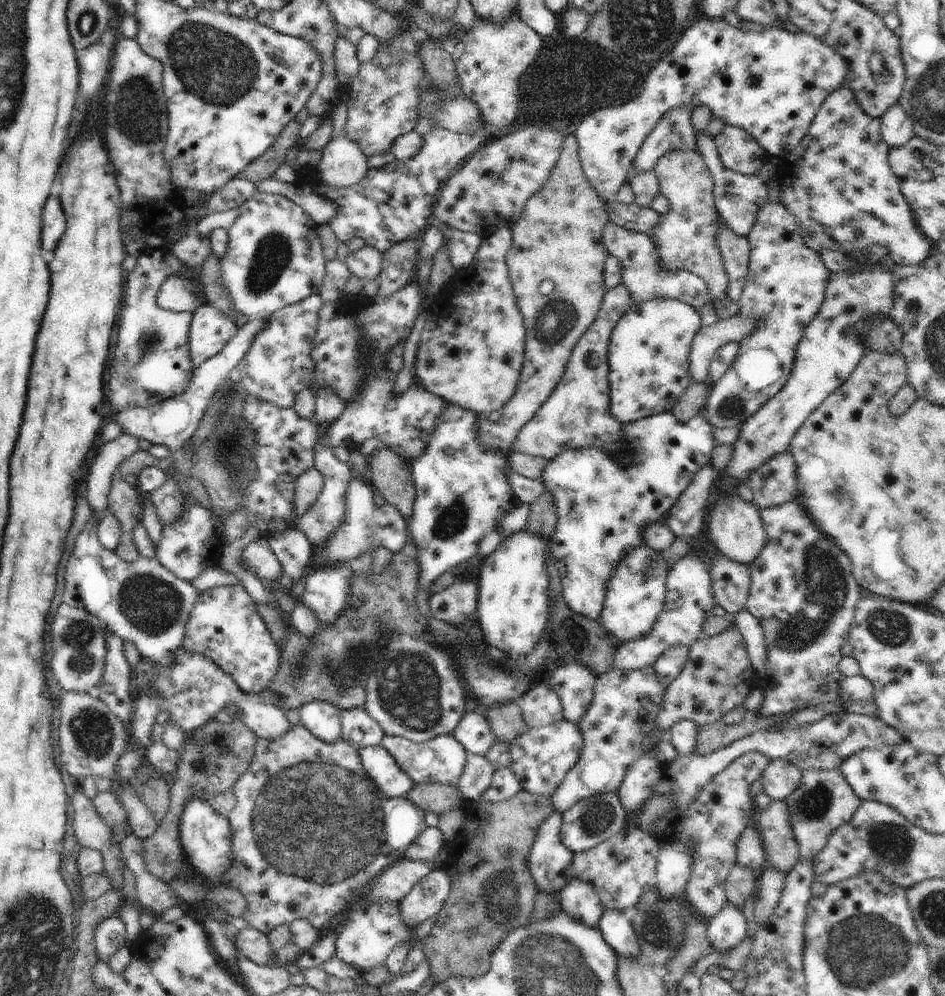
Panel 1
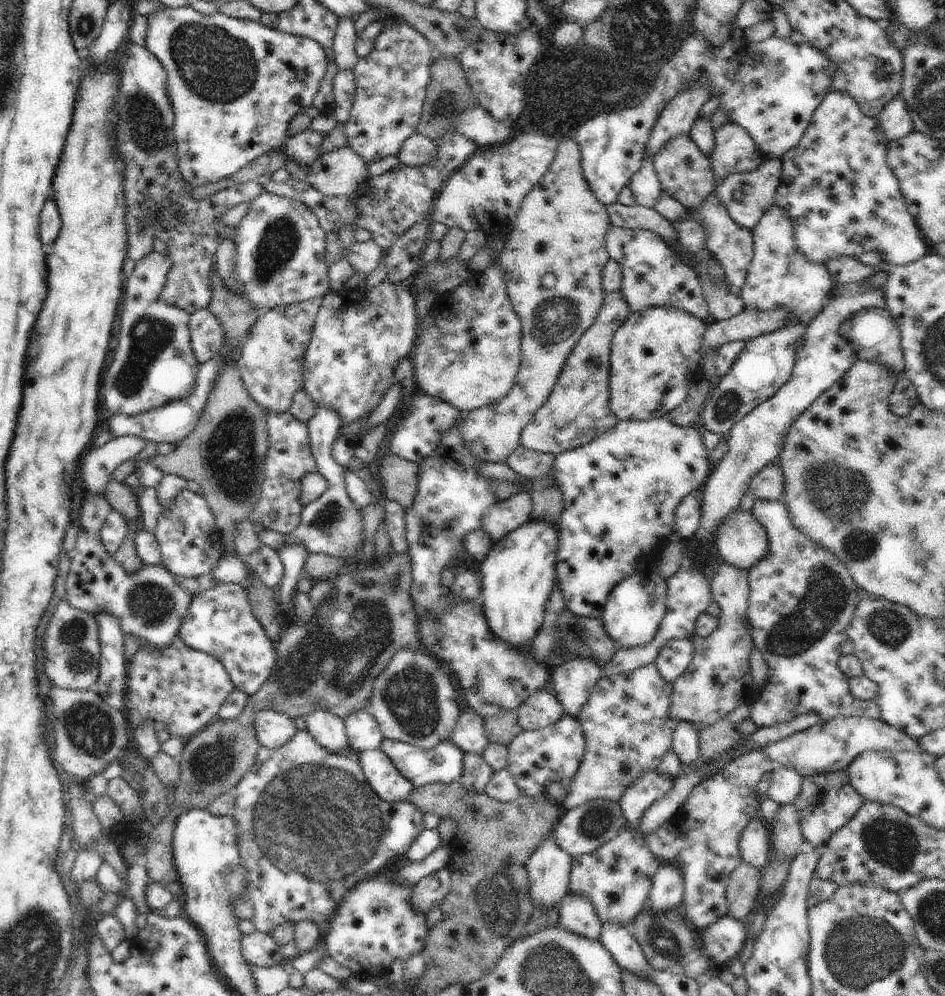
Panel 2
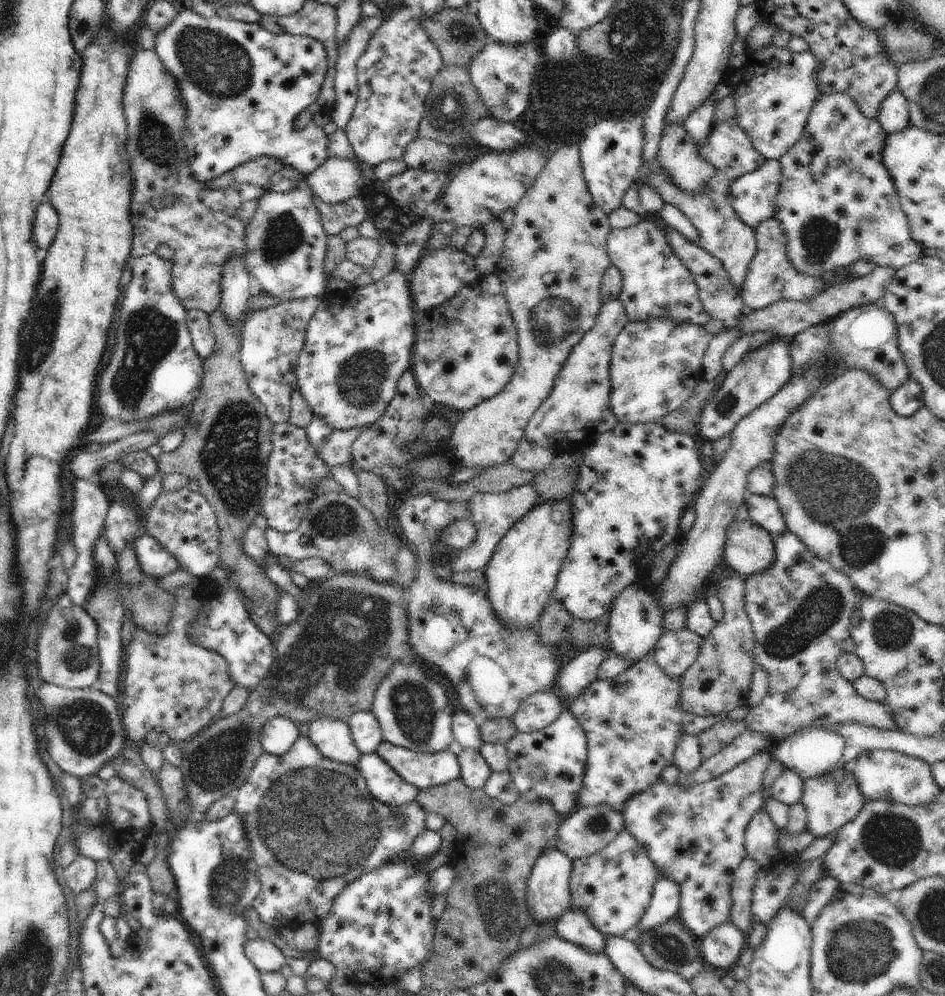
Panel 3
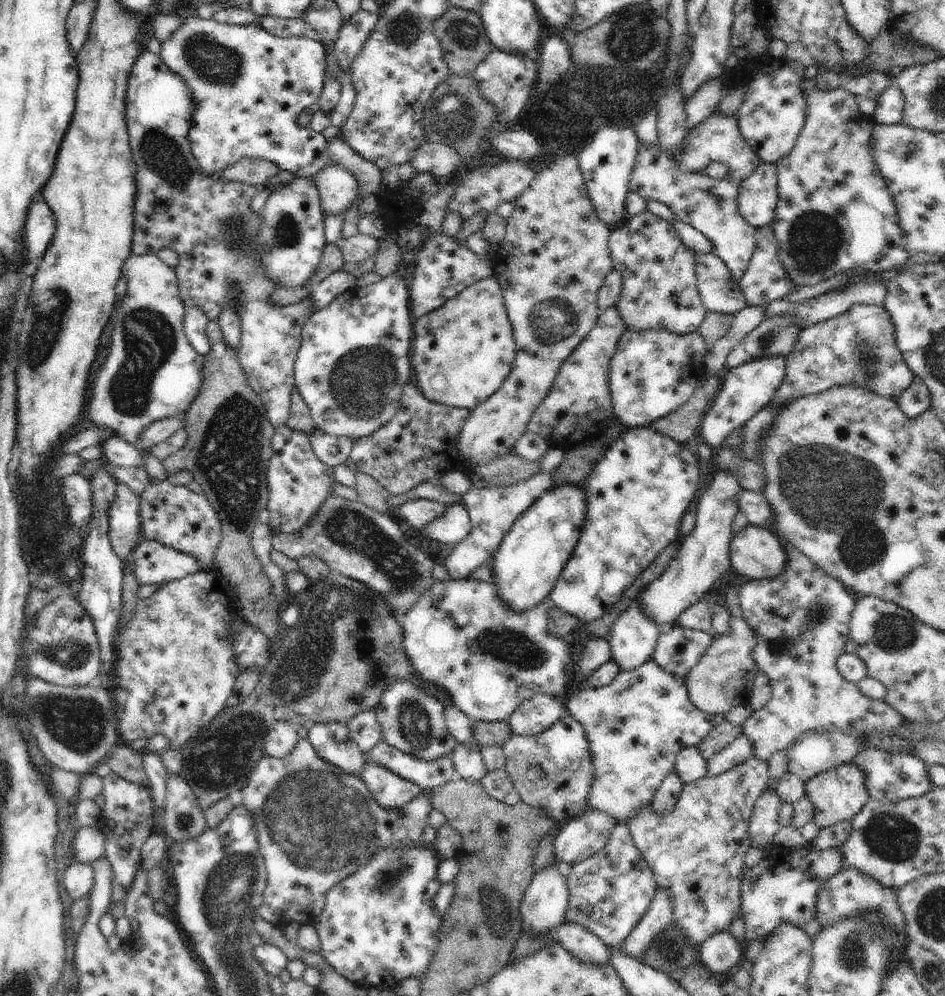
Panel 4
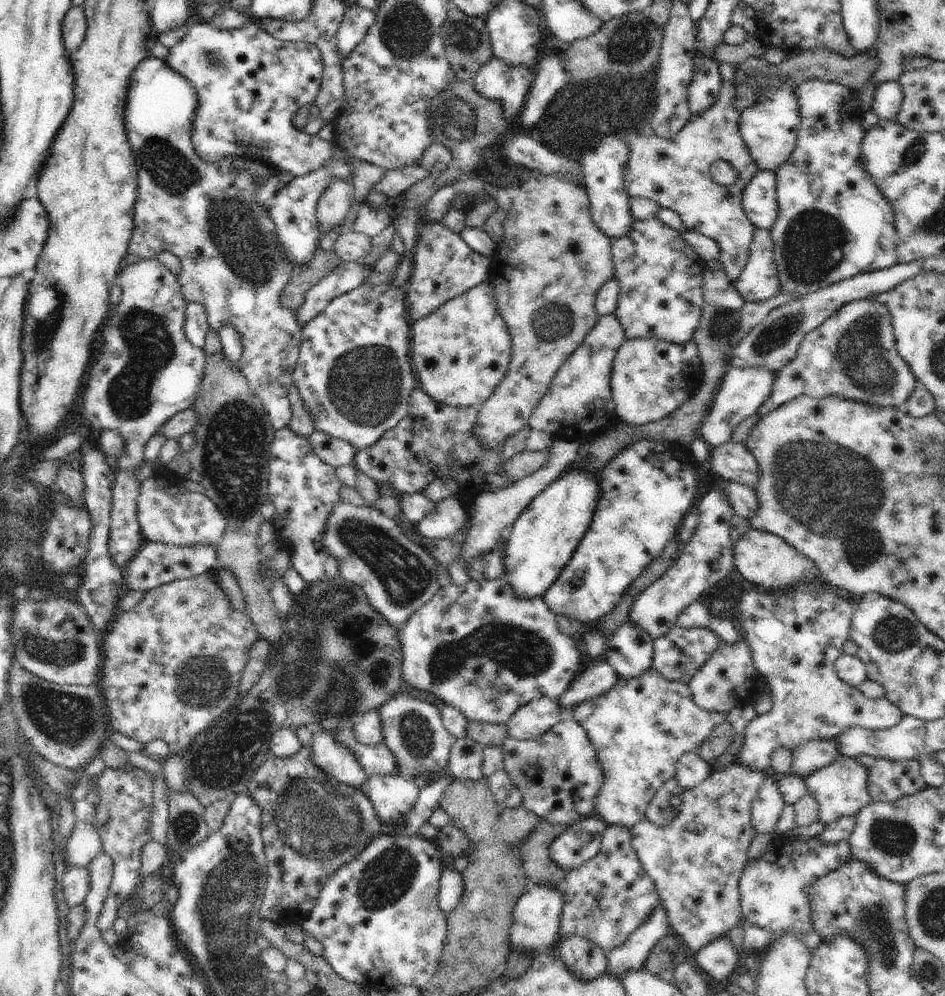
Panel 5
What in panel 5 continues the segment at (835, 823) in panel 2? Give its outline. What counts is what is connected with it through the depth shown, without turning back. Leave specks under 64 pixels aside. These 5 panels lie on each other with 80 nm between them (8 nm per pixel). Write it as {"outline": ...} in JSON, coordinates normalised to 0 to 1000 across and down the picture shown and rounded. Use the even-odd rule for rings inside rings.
{"outline":[[[887,758],[876,769],[862,773],[851,781],[852,790],[867,807],[866,823],[873,829],[889,820],[907,818],[917,807],[923,805],[919,795],[919,774],[906,762]]]}

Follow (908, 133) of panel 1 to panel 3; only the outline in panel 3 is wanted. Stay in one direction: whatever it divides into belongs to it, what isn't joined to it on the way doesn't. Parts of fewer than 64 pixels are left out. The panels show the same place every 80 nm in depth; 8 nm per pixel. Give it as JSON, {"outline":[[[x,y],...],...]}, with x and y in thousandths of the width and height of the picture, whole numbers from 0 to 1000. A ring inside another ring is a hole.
{"outline":[[[946,89],[931,103],[926,120],[931,123],[938,134],[957,131],[962,126],[959,97],[950,89]]]}

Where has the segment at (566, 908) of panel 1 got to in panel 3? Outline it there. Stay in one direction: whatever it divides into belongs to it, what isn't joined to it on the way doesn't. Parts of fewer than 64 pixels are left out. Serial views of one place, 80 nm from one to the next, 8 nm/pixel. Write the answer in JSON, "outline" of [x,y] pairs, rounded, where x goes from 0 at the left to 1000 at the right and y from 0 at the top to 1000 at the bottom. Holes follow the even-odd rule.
{"outline":[[[601,912],[587,927],[587,938],[625,957],[640,956],[640,940],[625,927],[619,917]]]}

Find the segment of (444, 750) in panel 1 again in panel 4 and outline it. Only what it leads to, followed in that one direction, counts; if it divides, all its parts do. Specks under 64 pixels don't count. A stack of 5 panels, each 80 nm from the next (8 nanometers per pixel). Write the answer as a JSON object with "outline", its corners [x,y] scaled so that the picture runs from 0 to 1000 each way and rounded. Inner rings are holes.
{"outline":[[[402,743],[385,757],[392,766],[422,777],[425,781],[440,786],[447,793],[461,792],[483,781],[481,771],[475,759],[450,764],[423,755],[406,743]]]}

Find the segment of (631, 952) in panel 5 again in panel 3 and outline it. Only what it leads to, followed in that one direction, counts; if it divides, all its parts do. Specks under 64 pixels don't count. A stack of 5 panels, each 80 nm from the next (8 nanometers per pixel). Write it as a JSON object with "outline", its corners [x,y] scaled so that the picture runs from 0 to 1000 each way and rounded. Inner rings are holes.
{"outline":[[[698,881],[692,887],[688,908],[679,919],[677,926],[660,941],[675,950],[678,939],[687,937],[690,932],[701,930],[709,922],[716,922],[720,906],[720,893],[709,882]]]}

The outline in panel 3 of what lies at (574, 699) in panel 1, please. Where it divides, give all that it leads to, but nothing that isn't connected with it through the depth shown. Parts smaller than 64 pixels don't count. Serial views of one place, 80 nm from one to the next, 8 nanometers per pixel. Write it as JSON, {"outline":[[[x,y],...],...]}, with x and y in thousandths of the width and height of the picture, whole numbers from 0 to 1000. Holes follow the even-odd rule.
{"outline":[[[626,648],[596,669],[586,695],[597,704],[598,708],[614,699],[619,691],[632,683],[634,669],[644,658],[638,649]]]}

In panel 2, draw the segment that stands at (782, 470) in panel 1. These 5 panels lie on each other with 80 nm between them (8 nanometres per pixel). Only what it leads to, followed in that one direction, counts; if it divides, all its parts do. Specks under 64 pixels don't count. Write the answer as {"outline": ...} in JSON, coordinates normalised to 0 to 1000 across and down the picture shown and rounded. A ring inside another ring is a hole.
{"outline":[[[821,463],[812,466],[801,477],[796,479],[792,494],[800,501],[825,503],[831,491],[831,478]]]}

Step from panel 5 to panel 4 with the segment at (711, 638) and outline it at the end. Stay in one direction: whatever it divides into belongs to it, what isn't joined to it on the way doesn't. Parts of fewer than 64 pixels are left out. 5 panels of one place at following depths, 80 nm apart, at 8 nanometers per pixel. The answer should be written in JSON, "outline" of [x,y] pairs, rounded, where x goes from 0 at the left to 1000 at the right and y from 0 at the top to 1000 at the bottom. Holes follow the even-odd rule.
{"outline":[[[713,628],[701,634],[696,640],[691,664],[703,675],[724,682],[747,657],[757,641],[751,634],[743,635]]]}

